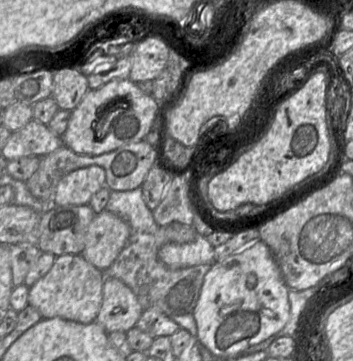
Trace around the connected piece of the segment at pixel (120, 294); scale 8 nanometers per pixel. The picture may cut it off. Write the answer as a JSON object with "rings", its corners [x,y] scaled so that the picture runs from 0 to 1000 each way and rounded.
{"rings":[[[297,767],[292,828],[272,889],[306,922],[382,906],[405,853],[380,809],[343,776]]]}

